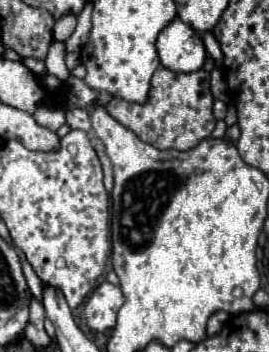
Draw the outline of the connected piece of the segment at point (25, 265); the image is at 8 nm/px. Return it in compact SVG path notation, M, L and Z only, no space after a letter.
M19 252L19 260L21 260L21 268L23 268L23 274L25 274L25 280L27 280L27 286L29 286L31 294L33 294L35 298L41 300L41 292L43 292L43 288L41 288L41 280L39 280L39 276L33 272L33 266L25 260L23 252Z

